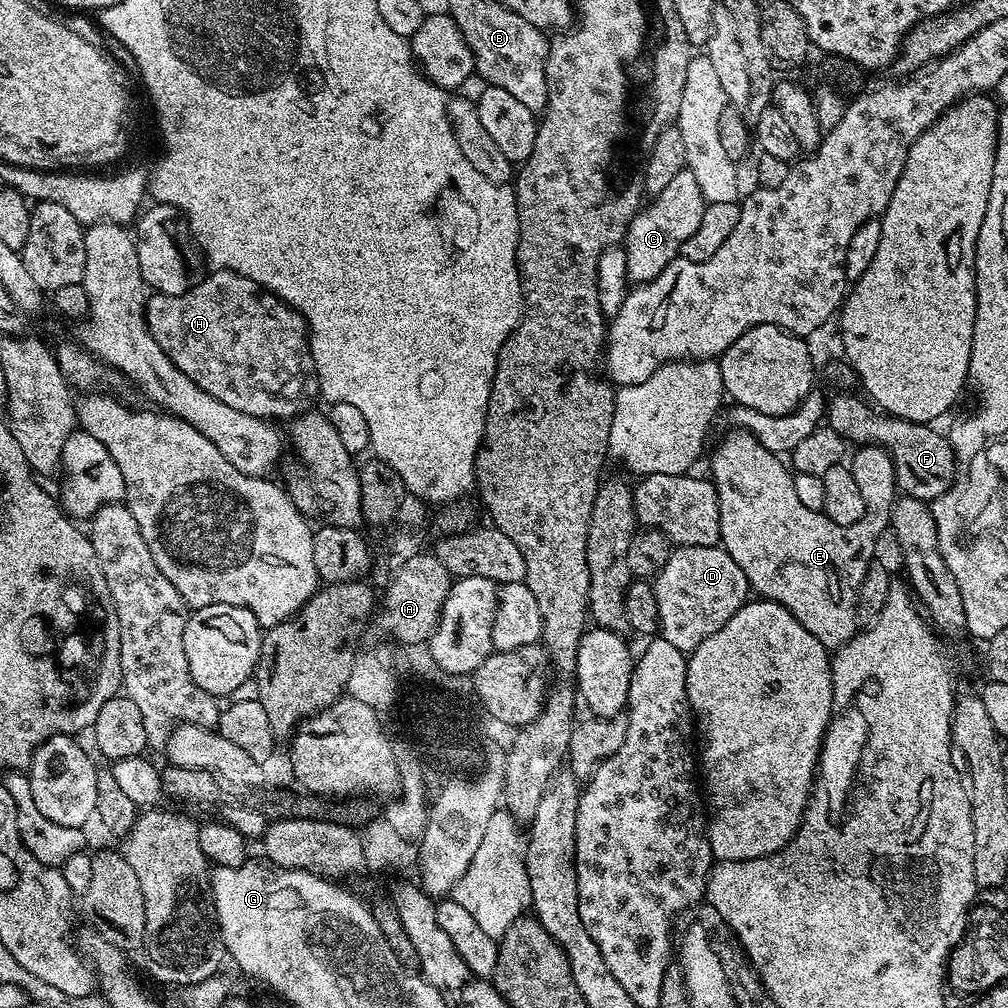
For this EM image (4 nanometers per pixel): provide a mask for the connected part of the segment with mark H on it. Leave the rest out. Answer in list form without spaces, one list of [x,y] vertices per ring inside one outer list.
[[[212,270],[209,273],[205,280],[198,281],[181,296],[149,295],[144,317],[148,319],[154,342],[158,342],[170,362],[174,362],[190,382],[210,394],[210,398],[218,398],[218,402],[226,402],[226,406],[242,410],[242,414],[265,418],[295,417],[298,412],[296,403],[303,398],[304,387],[308,380],[310,384],[314,372],[308,325],[296,309],[279,300],[273,292],[266,291],[258,282],[237,272]]]

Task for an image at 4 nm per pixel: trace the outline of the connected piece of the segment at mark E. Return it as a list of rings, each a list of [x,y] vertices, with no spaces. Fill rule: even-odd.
[[[735,430],[716,448],[712,456],[710,479],[718,494],[720,511],[720,544],[725,552],[738,562],[742,574],[746,574],[748,587],[757,597],[781,604],[825,649],[835,650],[856,635],[858,631],[858,601],[862,596],[864,579],[873,563],[872,555],[881,536],[876,528],[887,529],[890,513],[898,496],[896,468],[884,468],[884,480],[880,480],[880,520],[872,516],[868,524],[860,521],[853,525],[838,525],[824,512],[815,512],[802,506],[798,493],[794,491],[795,475],[779,455],[753,438],[750,432]]]

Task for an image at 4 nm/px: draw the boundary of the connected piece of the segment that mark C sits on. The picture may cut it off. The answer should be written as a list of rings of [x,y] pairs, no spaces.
[[[688,170],[675,175],[664,190],[651,197],[650,202],[652,204],[645,203],[629,222],[622,241],[629,281],[637,285],[649,284],[658,278],[658,274],[662,274],[662,270],[666,270],[666,266],[680,256],[682,242],[686,242],[686,238],[694,234],[698,222],[702,222],[706,203],[697,179]]]

